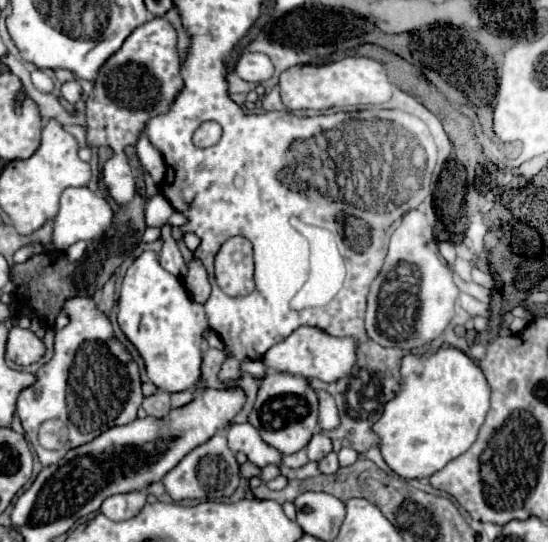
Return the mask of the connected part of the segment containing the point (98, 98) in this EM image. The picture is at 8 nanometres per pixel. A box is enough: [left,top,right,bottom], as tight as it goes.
[86,17,184,155]

